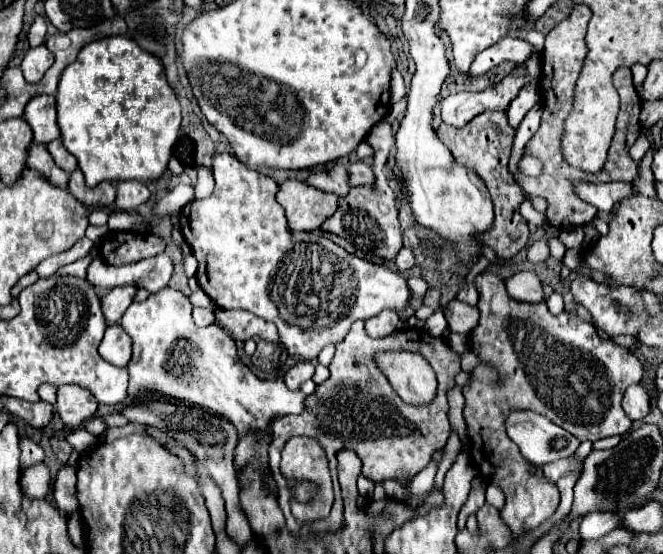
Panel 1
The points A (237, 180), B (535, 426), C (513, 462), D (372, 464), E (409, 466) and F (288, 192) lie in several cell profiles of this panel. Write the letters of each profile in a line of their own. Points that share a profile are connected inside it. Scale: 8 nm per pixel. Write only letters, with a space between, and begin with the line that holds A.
A
B
C
D E
F

